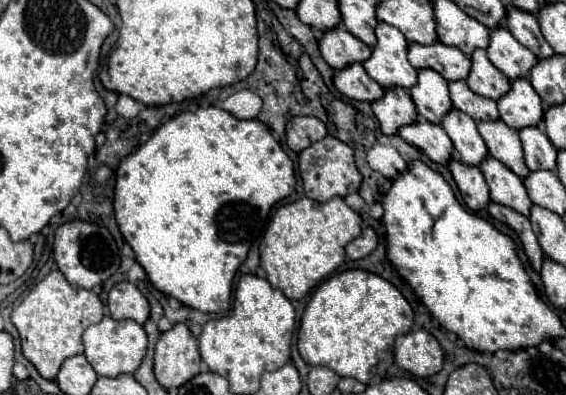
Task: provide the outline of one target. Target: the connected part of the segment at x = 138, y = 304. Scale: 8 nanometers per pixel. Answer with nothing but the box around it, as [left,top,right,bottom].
[108,282,150,326]

